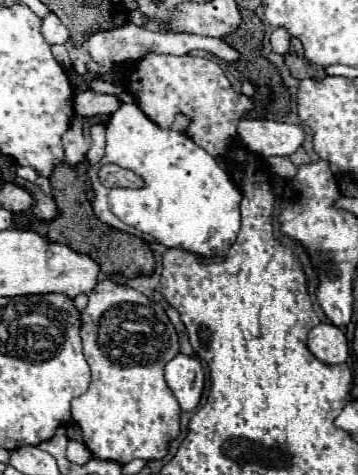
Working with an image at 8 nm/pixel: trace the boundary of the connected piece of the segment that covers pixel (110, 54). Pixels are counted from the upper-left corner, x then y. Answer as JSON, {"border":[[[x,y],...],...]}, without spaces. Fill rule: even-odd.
{"border":[[[126,23],[118,29],[112,31],[98,31],[88,39],[88,51],[90,57],[106,67],[112,65],[120,65],[124,61],[138,61],[148,53],[168,53],[168,55],[188,55],[194,49],[202,49],[202,51],[210,51],[216,57],[224,59],[224,61],[236,61],[240,55],[236,49],[232,49],[230,45],[226,45],[220,39],[212,39],[212,37],[202,37],[202,35],[188,35],[188,33],[160,33],[160,31],[148,31],[144,27],[138,27],[134,23]]]}

